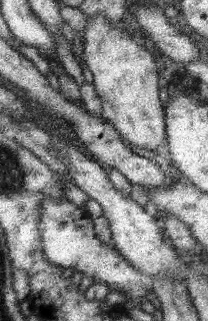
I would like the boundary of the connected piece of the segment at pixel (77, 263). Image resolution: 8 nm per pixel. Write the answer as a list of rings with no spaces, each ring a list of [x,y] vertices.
[[[44,199],[42,201],[42,212],[39,217],[39,236],[41,250],[46,256],[46,260],[52,265],[58,265],[64,269],[70,269],[82,273],[84,277],[90,277],[93,282],[104,281],[107,283],[109,291],[118,289],[126,297],[126,303],[145,300],[147,289],[141,286],[141,271],[131,264],[114,246],[109,246],[100,241],[95,234],[93,221],[89,216],[70,201],[58,199]]]

